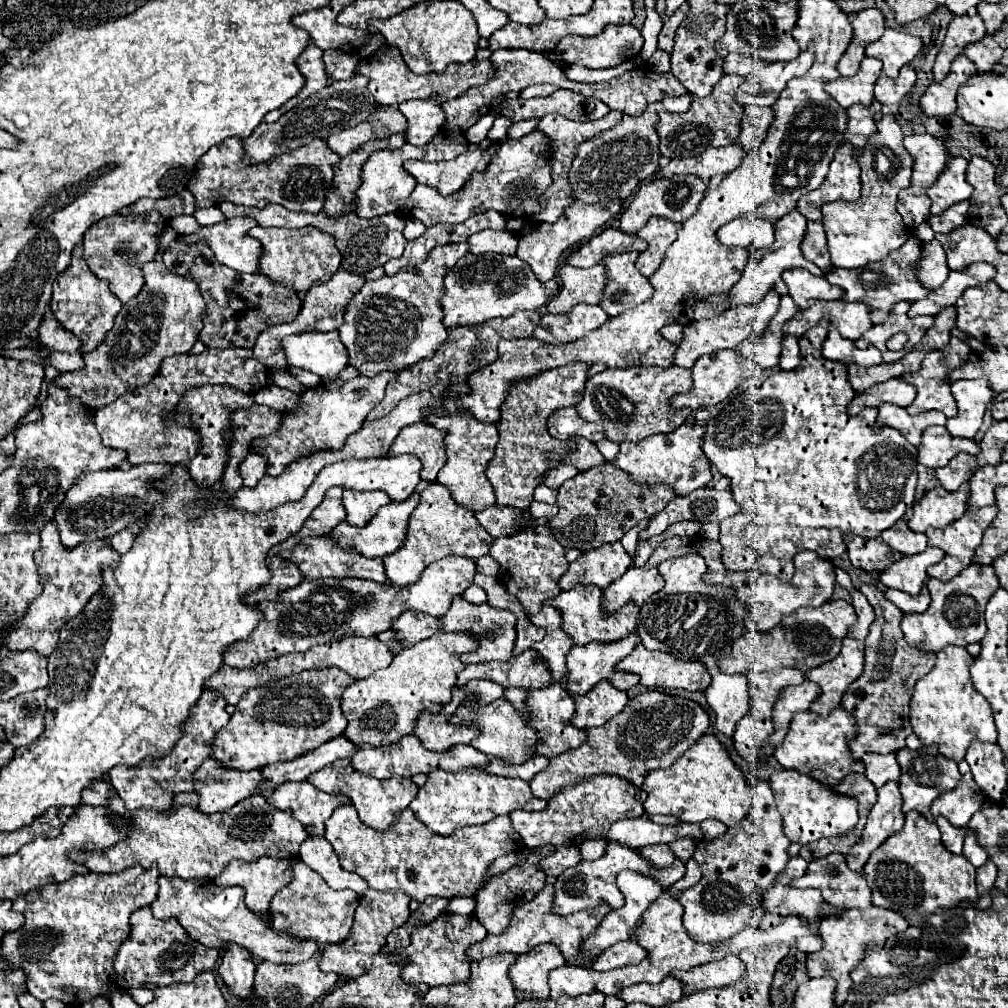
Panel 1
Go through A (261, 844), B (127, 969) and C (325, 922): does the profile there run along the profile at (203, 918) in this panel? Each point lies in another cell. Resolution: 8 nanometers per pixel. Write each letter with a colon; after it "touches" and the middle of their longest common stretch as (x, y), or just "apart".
A: touches (186, 879)
B: touches (183, 929)
C: touches (292, 935)

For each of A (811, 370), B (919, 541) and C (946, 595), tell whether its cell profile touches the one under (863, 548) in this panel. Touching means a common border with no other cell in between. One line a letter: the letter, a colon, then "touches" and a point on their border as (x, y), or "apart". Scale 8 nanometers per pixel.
A: touches (856, 535)
B: touches (891, 547)
C: apart

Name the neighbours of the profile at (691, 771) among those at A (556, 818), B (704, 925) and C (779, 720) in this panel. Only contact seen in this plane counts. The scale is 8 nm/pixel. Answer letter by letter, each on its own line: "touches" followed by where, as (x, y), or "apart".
A: touches (645, 799)
B: touches (748, 811)
C: apart

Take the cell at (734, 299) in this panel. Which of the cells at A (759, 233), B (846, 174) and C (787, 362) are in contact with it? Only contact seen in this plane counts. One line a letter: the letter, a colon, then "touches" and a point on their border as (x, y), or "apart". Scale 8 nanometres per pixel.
A: touches (771, 244)
B: touches (802, 214)
C: apart

